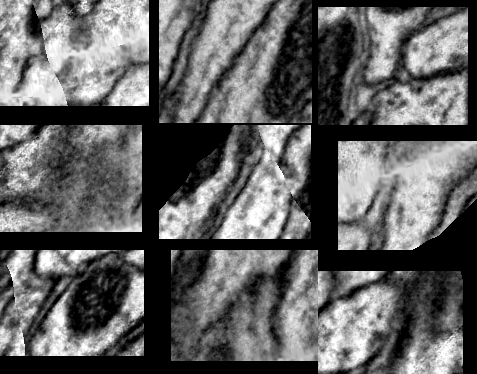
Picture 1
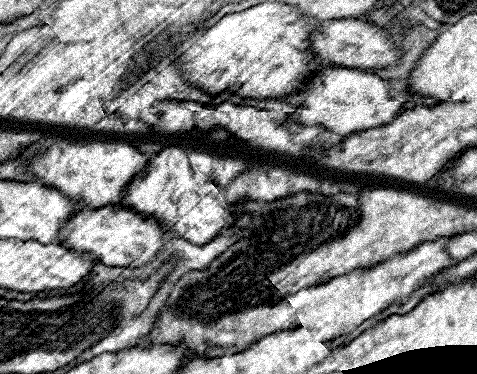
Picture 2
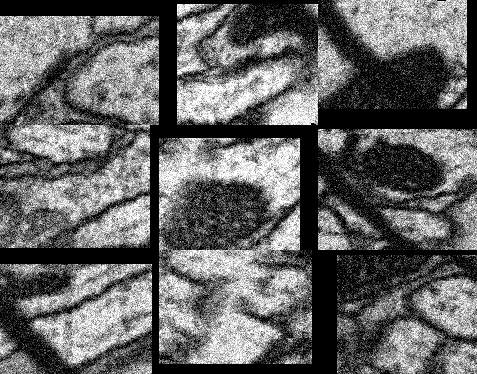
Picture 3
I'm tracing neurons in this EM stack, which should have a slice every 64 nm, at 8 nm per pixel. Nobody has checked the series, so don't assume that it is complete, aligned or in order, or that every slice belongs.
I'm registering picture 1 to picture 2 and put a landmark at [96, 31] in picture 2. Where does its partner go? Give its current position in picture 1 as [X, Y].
[89, 179]

